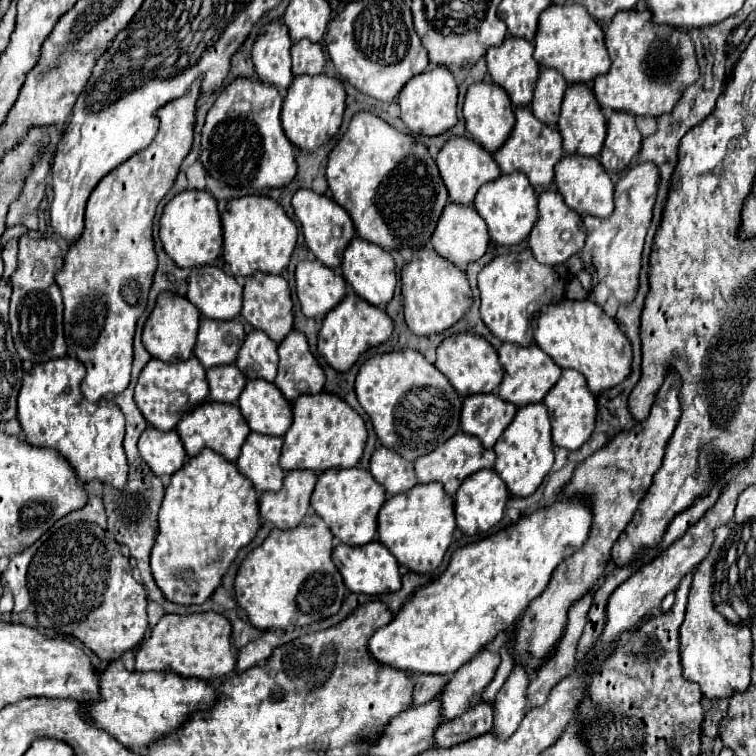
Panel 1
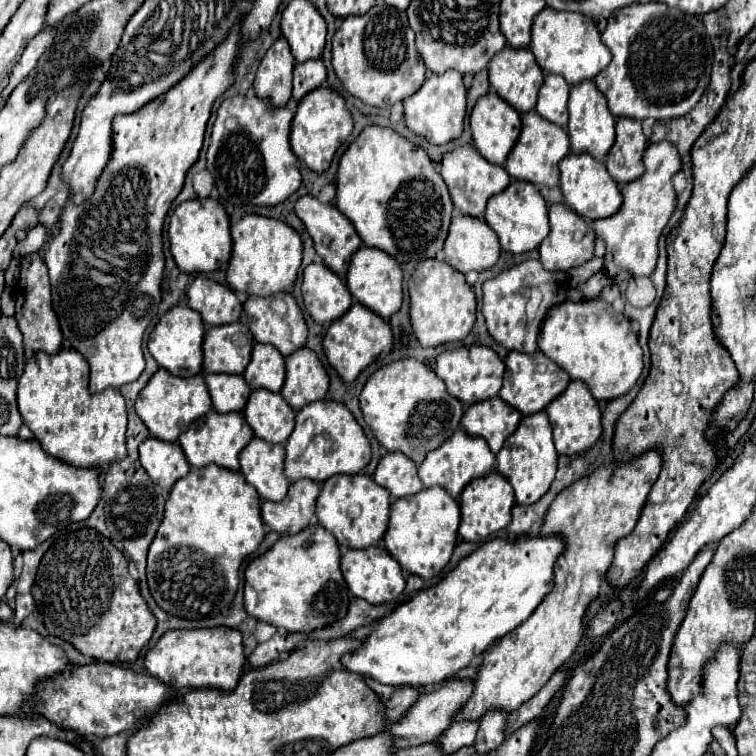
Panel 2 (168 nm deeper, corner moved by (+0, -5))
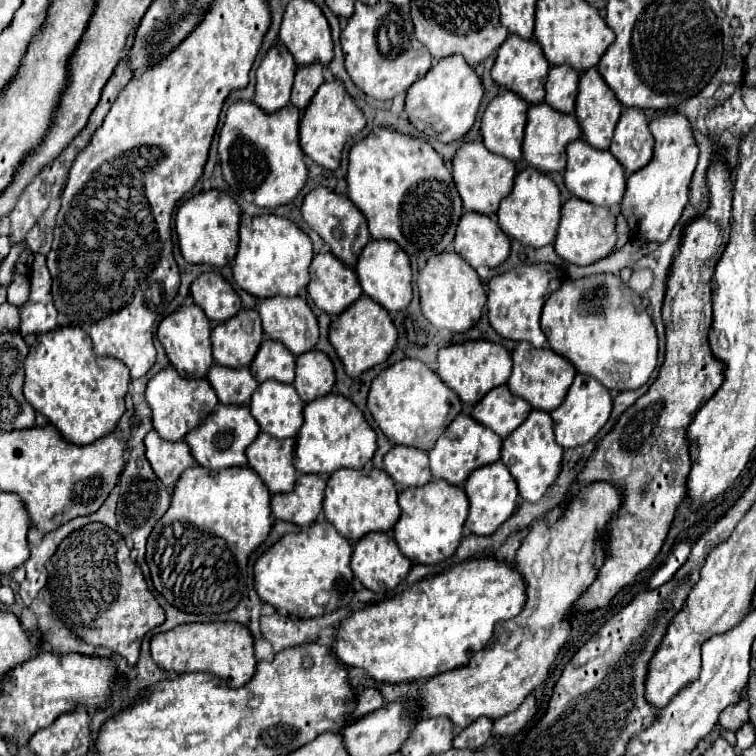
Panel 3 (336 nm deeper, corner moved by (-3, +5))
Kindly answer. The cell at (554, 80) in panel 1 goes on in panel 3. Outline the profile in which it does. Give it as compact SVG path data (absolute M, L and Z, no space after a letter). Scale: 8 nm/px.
M552 66L548 72L548 84L546 84L546 102L566 114L574 112L576 92L578 92L578 78L580 74L568 66Z

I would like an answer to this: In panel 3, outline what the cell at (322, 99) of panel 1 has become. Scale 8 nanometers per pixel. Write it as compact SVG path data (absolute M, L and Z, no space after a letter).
M340 80L324 82L308 108L304 110L302 122L300 122L300 144L306 156L310 156L314 162L328 170L336 170L342 160L342 150L348 142L348 136L358 134L366 126L366 118L362 110L350 100L350 96L344 90L344 84Z

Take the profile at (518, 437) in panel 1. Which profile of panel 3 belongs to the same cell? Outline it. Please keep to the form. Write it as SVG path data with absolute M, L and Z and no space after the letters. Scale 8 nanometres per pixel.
M532 410L528 420L524 424L520 424L520 428L516 428L516 432L512 432L512 436L508 436L504 440L502 462L508 466L510 474L516 478L520 496L524 500L538 502L544 496L548 486L560 474L562 452L564 452L564 448L560 448L554 440L554 422L552 422L550 414L544 410Z

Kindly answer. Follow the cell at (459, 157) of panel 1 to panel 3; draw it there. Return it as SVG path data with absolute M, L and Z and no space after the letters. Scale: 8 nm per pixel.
M480 140L466 142L460 146L452 160L452 176L456 182L456 188L462 196L464 208L468 212L480 212L484 216L494 216L498 212L500 202L512 192L516 166L512 160L492 154Z

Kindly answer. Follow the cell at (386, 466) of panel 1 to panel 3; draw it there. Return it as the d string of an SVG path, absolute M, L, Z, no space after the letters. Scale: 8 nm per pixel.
M394 446L384 456L384 468L392 476L392 480L404 488L422 486L432 480L432 472L428 468L428 454L408 446Z

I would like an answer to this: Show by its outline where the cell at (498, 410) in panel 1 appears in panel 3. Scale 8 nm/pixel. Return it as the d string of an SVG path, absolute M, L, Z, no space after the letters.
M498 386L492 388L492 392L488 392L480 404L472 408L472 418L506 438L528 418L530 410L532 408L526 400L514 396L506 386Z

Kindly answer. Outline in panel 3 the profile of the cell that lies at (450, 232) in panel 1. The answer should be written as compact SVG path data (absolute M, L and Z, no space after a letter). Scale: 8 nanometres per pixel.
M466 212L456 228L454 250L474 268L496 268L510 256L510 238L494 218L478 212Z

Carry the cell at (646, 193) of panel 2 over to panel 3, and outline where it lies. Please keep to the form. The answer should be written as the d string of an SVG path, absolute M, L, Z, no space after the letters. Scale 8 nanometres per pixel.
M658 116L650 120L650 132L656 140L654 156L642 170L628 176L628 186L622 200L622 214L628 216L632 230L636 230L640 236L644 236L652 244L662 244L664 240L668 240L688 202L688 186L698 164L698 148L692 136L690 120L686 116Z

